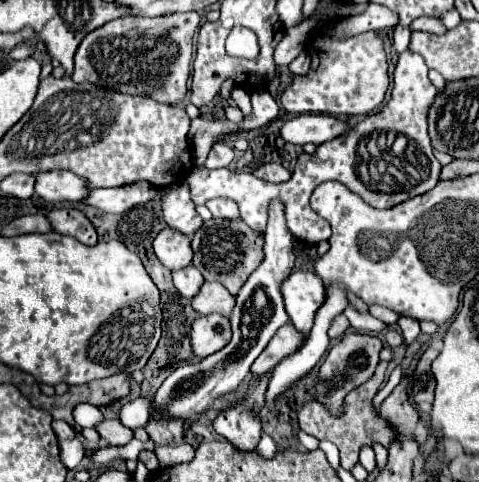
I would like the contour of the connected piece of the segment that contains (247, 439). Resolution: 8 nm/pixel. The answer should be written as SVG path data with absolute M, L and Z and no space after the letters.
M270 373L260 379L256 389L246 397L246 401L240 407L222 411L214 419L214 429L218 431L218 435L226 437L228 443L232 443L232 447L236 447L238 451L252 451L260 441L260 421L252 415L252 409L262 409L268 379Z

